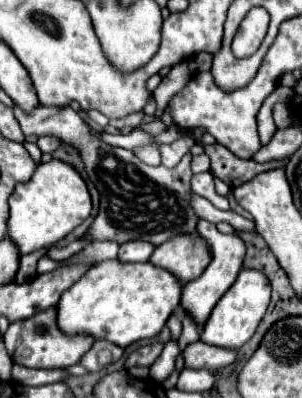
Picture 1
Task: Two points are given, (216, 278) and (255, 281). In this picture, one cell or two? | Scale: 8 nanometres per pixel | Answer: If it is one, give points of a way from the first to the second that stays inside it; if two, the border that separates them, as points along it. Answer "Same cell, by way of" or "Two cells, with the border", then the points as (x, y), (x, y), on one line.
Two cells, with the border (202, 327), (209, 319), (213, 308), (223, 297), (223, 294), (235, 283), (242, 269)

